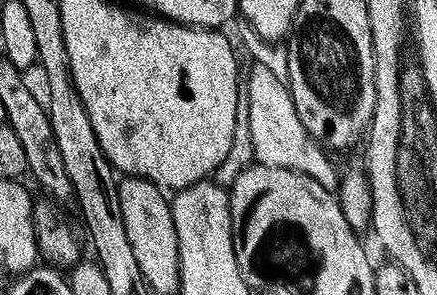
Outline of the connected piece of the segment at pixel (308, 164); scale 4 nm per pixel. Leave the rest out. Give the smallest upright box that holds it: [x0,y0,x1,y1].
[245,63,340,192]

